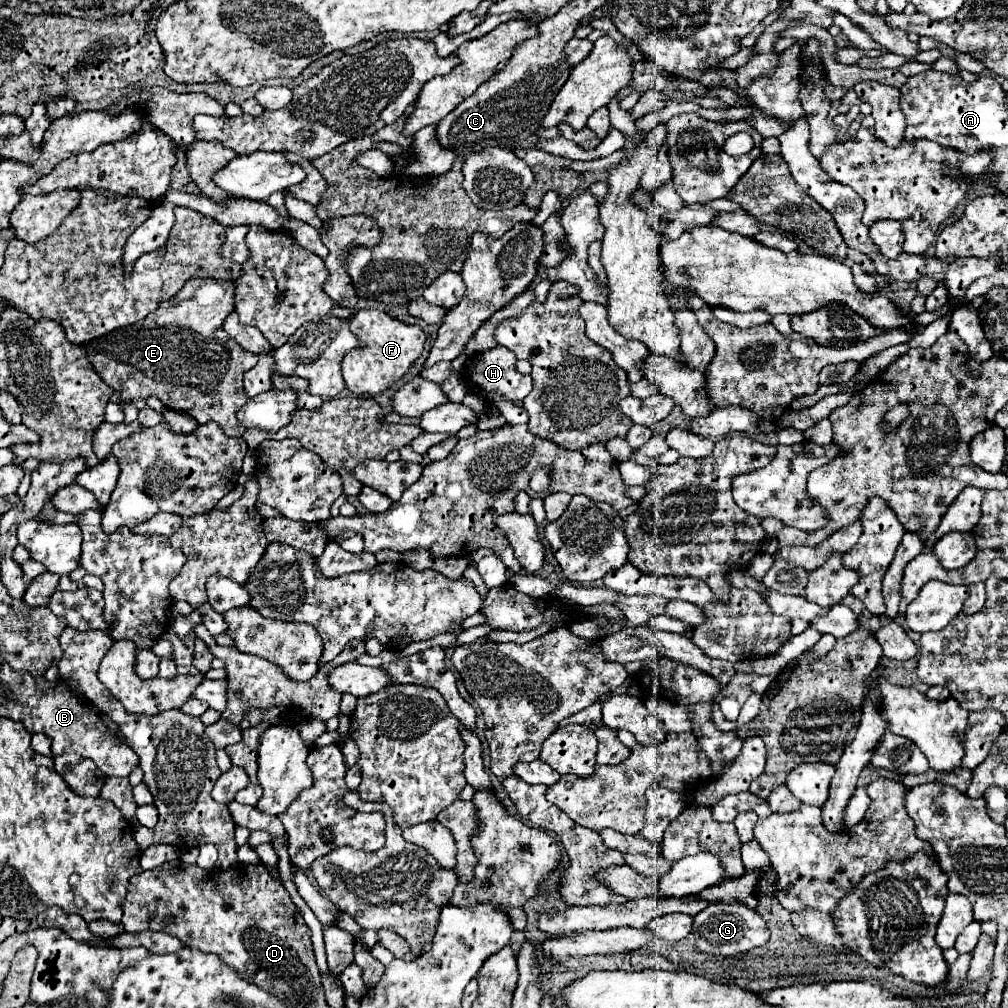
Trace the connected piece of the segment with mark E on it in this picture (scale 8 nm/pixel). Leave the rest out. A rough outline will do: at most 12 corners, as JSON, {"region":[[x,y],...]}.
{"region":[[195,278],[81,344],[121,404],[157,396],[243,436],[257,354],[221,328],[229,280]]}

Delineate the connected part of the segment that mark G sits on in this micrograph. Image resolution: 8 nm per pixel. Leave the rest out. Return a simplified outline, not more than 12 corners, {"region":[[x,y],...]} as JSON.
{"region":[[713,902],[693,918],[699,952],[745,954],[769,940],[741,902]]}

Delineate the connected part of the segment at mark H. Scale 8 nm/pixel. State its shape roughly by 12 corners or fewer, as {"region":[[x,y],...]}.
{"region":[[497,346],[463,368],[469,394],[493,406],[493,394],[521,402],[530,374],[515,370],[515,356]]}

